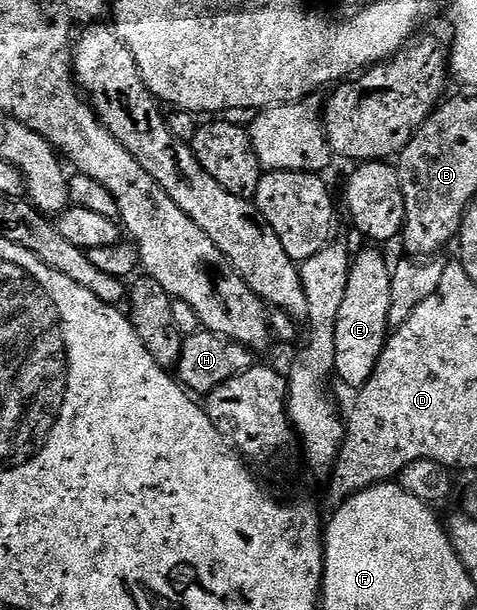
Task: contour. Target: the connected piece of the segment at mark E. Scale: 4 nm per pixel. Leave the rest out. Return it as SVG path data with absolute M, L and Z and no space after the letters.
M367 248L354 255L351 271L348 274L348 287L345 300L342 301L341 312L337 315L335 343L334 377L340 378L347 386L360 388L377 368L377 360L381 356L383 346L389 337L389 296L391 295L391 271L383 259L382 249Z

